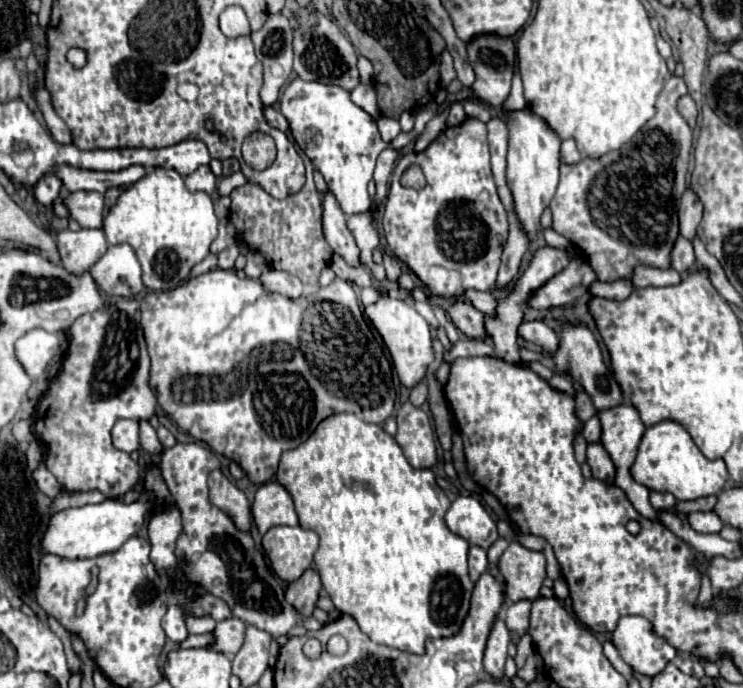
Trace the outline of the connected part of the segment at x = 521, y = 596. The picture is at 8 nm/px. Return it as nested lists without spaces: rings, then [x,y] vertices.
[[[512,540],[498,560],[498,570],[504,578],[506,596],[512,602],[536,600],[546,578],[546,560],[542,552],[532,552],[518,540]]]

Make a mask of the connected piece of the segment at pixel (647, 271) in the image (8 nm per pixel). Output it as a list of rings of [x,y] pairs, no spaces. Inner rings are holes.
[[[638,266],[634,276],[634,286],[636,288],[646,288],[646,286],[674,286],[674,284],[680,284],[682,276],[674,270],[674,268],[668,268],[668,270],[658,270],[658,268],[648,268],[648,266]]]

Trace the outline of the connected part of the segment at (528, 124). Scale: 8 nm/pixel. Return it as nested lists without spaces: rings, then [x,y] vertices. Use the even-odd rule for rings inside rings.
[[[512,112],[508,122],[510,142],[508,142],[508,166],[506,166],[506,182],[514,200],[514,214],[520,220],[522,230],[528,240],[534,240],[540,230],[540,216],[544,208],[550,204],[556,186],[558,186],[558,164],[560,164],[560,138],[546,126],[546,122],[528,112]]]

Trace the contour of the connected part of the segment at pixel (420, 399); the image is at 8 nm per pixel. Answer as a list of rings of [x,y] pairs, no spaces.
[[[420,382],[416,388],[412,388],[410,392],[410,402],[416,404],[416,406],[422,406],[428,398],[428,384],[426,382]]]

